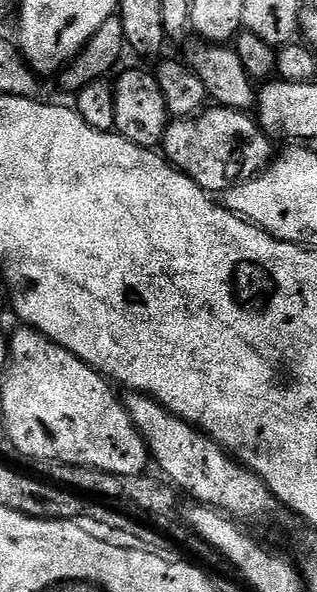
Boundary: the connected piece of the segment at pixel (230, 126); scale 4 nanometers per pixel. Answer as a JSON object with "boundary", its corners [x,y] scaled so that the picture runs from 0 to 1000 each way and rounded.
{"boundary":[[[662,182],[615,191],[609,198],[539,203],[511,230],[505,252],[549,284],[603,299],[631,318],[666,329],[700,329],[732,311],[726,291],[735,285],[741,307],[785,306],[852,277],[871,250],[852,240],[861,238],[855,226],[833,223],[785,189],[760,184]]]}

